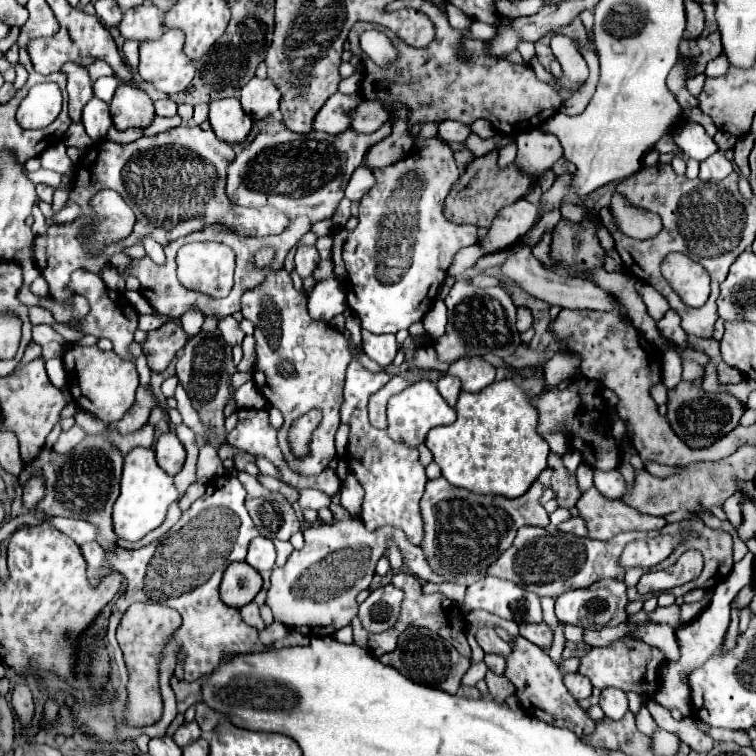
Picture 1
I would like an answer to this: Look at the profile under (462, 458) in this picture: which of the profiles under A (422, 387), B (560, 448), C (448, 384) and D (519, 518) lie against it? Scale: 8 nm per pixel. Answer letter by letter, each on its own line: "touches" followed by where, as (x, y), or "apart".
A: touches (442, 425)
B: touches (546, 442)
C: touches (457, 398)
D: touches (486, 493)

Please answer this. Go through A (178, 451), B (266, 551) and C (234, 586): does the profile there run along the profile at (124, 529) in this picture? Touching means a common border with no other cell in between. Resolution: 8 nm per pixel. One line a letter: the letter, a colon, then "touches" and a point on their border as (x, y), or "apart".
A: touches (159, 464)
B: apart
C: apart

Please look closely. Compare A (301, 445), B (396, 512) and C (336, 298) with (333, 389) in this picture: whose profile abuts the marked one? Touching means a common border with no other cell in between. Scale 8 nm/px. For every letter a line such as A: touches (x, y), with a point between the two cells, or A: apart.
A: touches (311, 433)
B: touches (342, 389)
C: touches (312, 316)

